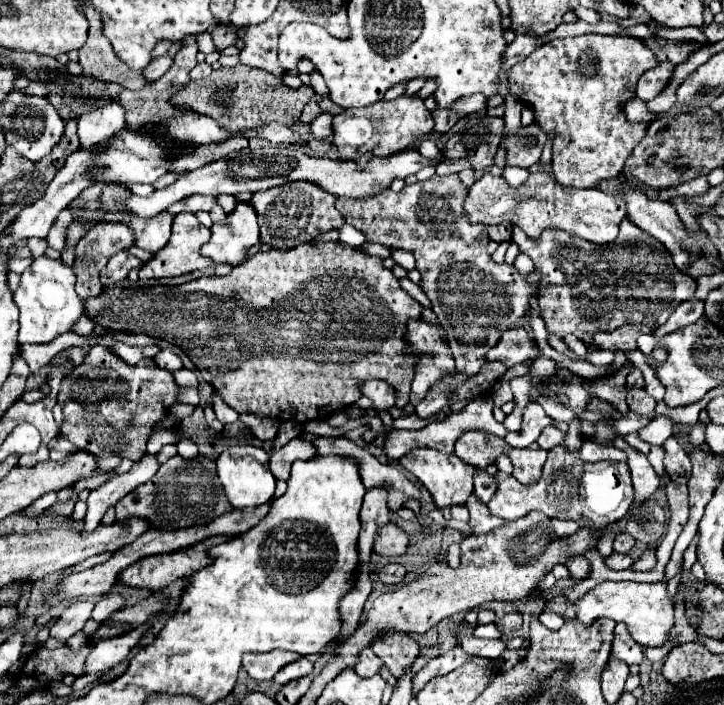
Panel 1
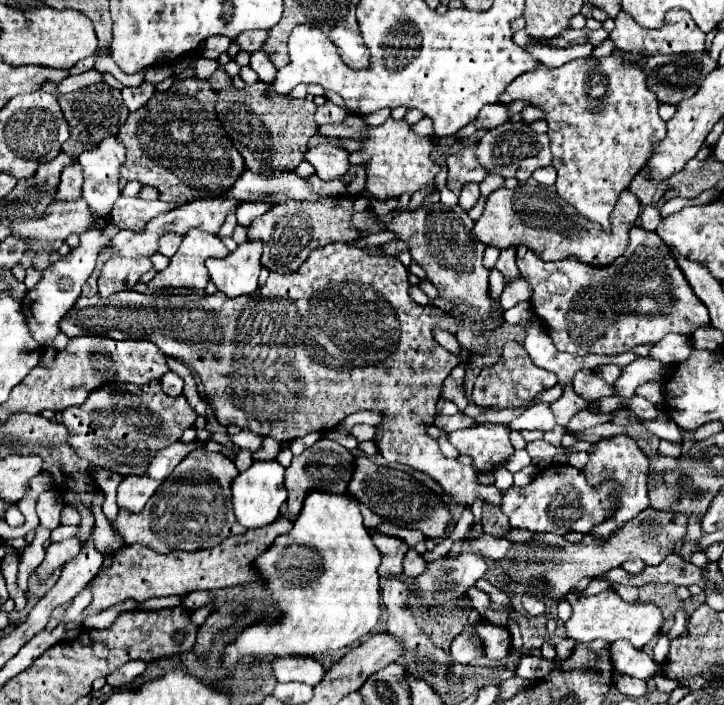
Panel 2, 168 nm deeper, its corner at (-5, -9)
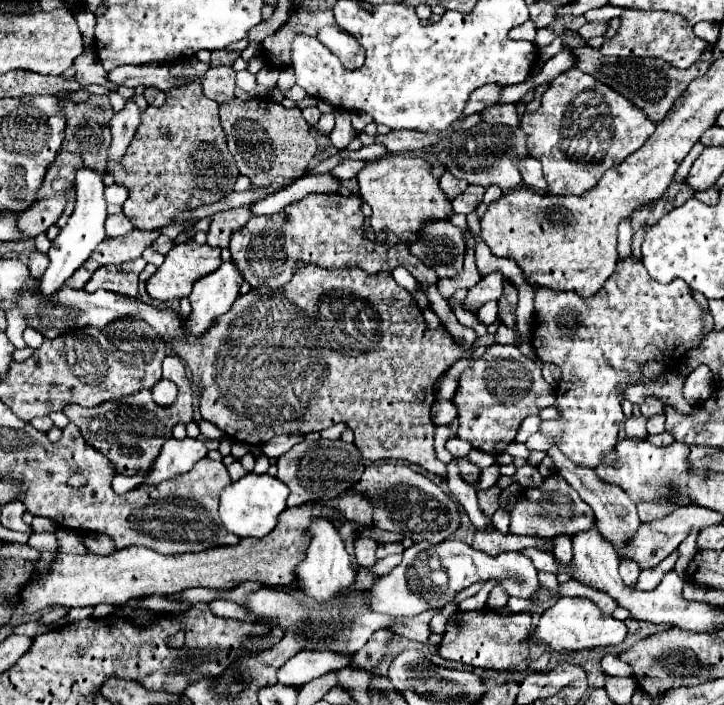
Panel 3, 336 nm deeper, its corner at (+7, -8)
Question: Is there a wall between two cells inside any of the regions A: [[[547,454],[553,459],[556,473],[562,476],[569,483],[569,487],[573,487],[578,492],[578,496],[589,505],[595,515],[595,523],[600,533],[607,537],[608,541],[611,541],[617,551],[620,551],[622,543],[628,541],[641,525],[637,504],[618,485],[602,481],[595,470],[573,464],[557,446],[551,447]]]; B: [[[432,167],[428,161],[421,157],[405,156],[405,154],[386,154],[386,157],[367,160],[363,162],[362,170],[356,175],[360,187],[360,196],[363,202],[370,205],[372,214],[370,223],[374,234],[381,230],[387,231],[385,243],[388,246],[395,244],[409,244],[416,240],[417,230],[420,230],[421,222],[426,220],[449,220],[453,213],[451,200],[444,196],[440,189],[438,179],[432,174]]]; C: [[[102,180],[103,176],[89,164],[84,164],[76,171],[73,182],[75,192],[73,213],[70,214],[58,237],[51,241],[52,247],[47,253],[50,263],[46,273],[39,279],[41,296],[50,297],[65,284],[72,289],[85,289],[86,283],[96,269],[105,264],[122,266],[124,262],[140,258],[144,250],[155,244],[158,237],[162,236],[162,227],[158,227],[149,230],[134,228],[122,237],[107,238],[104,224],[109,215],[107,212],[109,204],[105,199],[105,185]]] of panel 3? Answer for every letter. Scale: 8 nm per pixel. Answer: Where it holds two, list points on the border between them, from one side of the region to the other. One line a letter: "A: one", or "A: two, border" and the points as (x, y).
A: one
B: one
C: two, border (106, 238), (91, 252), (65, 283)

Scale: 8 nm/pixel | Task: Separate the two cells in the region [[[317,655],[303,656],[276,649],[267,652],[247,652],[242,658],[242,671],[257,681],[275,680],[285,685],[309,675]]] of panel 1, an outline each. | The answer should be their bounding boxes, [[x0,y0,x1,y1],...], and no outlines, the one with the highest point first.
[[242,649,300,681],[273,655,317,686]]

